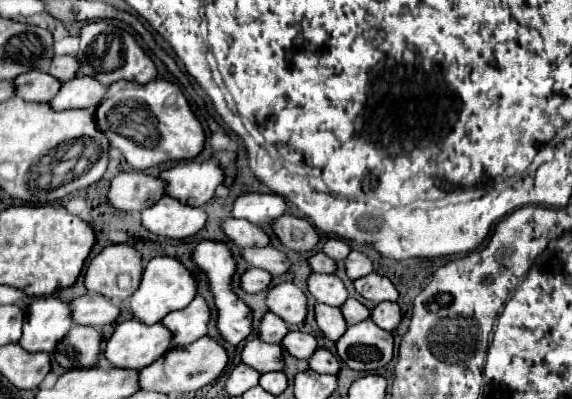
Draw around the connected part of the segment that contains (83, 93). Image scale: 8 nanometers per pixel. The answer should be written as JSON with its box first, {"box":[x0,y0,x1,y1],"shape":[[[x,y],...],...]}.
{"box":[50,75,108,111],"shape":[[[88,75],[74,77],[66,81],[60,93],[50,101],[54,111],[66,109],[84,109],[84,107],[98,107],[102,97],[106,95],[108,87],[102,87],[98,79],[90,79]]]}

